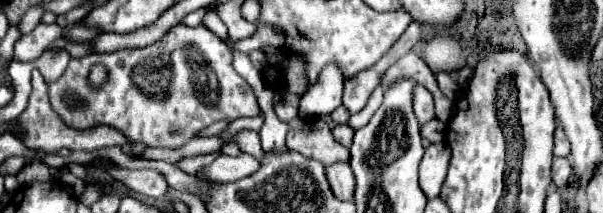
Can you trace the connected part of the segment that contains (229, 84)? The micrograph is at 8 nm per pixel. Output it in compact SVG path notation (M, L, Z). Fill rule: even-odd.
M177 25L173 27L165 39L161 41L165 45L167 53L121 53L121 55L85 55L81 59L71 59L65 73L49 83L49 101L53 111L69 125L69 127L93 127L99 123L105 125L115 125L115 129L119 129L123 135L131 137L131 141L141 141L147 147L181 147L185 145L185 141L191 141L201 129L209 127L215 121L221 119L237 119L237 117L253 117L259 115L261 109L257 105L257 99L251 91L251 87L247 85L247 81L237 75L237 71L233 69L233 57L229 47L223 43L223 39L219 39L215 33L211 33L205 25L199 27L187 27L187 25ZM103 63L107 69L107 81L103 87L81 87L81 75L87 75L89 81L89 73L91 67ZM63 93L75 93L81 99L87 101L87 109L81 111L73 111L65 107L63 101Z

